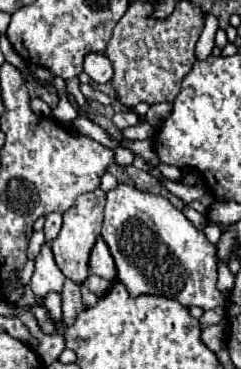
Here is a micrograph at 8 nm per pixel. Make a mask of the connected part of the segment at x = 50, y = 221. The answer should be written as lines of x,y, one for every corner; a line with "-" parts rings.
49,213
49,215
45,217
45,227
43,227
45,239
51,243
51,241
57,237
59,229
61,229
61,213

